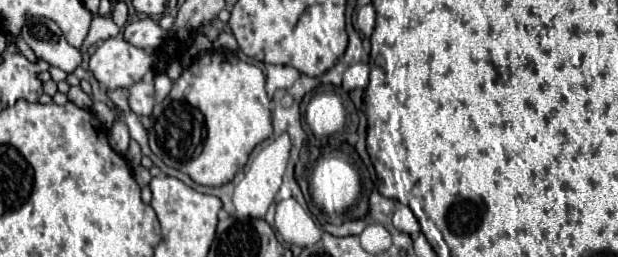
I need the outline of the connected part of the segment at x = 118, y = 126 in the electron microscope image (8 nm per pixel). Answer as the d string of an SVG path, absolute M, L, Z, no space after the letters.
M117 120L117 122L109 128L109 144L111 144L113 150L119 152L119 154L125 154L125 152L127 152L127 148L129 148L129 132L127 132L125 122Z

